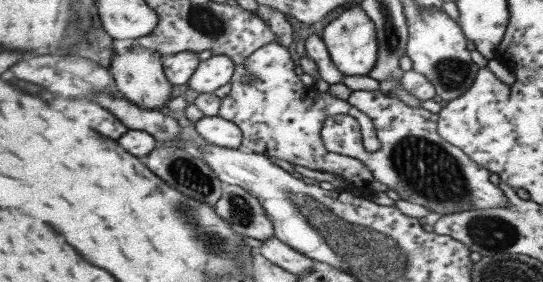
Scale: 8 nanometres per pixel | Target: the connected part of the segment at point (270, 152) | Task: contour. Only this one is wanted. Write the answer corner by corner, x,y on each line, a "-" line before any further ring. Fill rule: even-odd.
278,42
262,45
240,65
233,66
229,81
231,88
228,95
220,100
218,117
227,119
238,127
242,136
240,148
306,169
330,173
336,179
350,184
353,189
358,189
365,197
376,191
385,192
387,187
376,181
360,161
329,152
320,139
320,128
325,119
343,114
353,117
359,124
363,148
367,152
376,151
379,141
370,118
351,107
346,100
335,99
328,92
318,92
313,85
302,84
295,74
294,67
290,53
-
245,75
251,75
253,78
249,82
243,82

